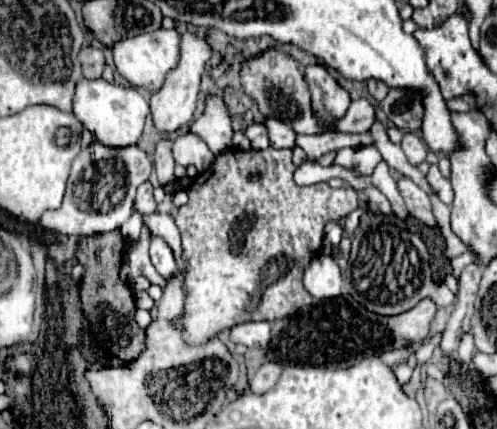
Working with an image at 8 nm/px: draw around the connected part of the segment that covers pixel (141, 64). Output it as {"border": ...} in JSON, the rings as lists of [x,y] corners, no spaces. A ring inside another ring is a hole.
{"border":[[[164,28],[148,34],[138,34],[134,38],[122,38],[114,42],[110,48],[116,70],[132,86],[140,86],[150,92],[156,92],[162,86],[166,72],[170,72],[178,64],[178,40],[180,40],[180,34],[176,30],[164,30]]]}

